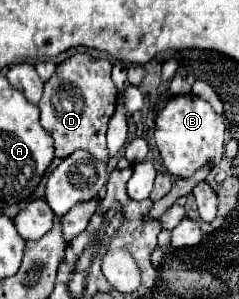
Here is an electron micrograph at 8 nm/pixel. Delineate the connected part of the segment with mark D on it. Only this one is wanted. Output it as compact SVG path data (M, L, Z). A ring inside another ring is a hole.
M75 53L57 65L55 75L45 81L45 91L39 101L41 125L55 141L55 157L67 157L77 149L89 151L99 161L107 161L105 133L109 117L115 113L117 87L111 81L111 61L95 59L89 53Z

